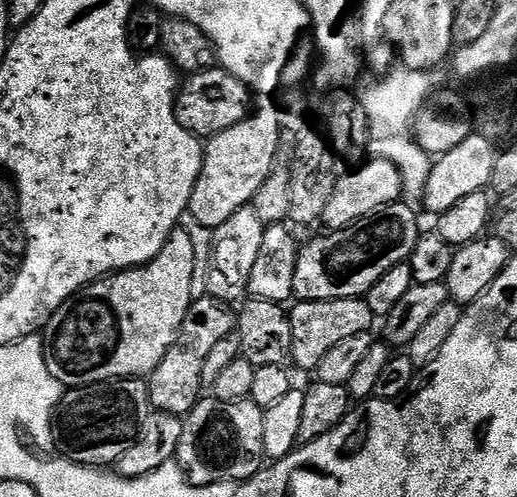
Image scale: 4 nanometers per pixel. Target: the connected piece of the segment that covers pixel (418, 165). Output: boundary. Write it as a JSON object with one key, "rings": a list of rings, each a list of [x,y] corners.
{"rings":[[[401,67],[390,72],[382,80],[386,80],[382,85],[360,94],[369,120],[369,153],[376,160],[386,161],[397,168],[406,198],[424,198],[425,184],[433,170],[433,161],[429,154],[417,146],[417,138],[413,135],[413,122],[426,102],[438,92],[437,75],[433,71],[414,71]]]}

